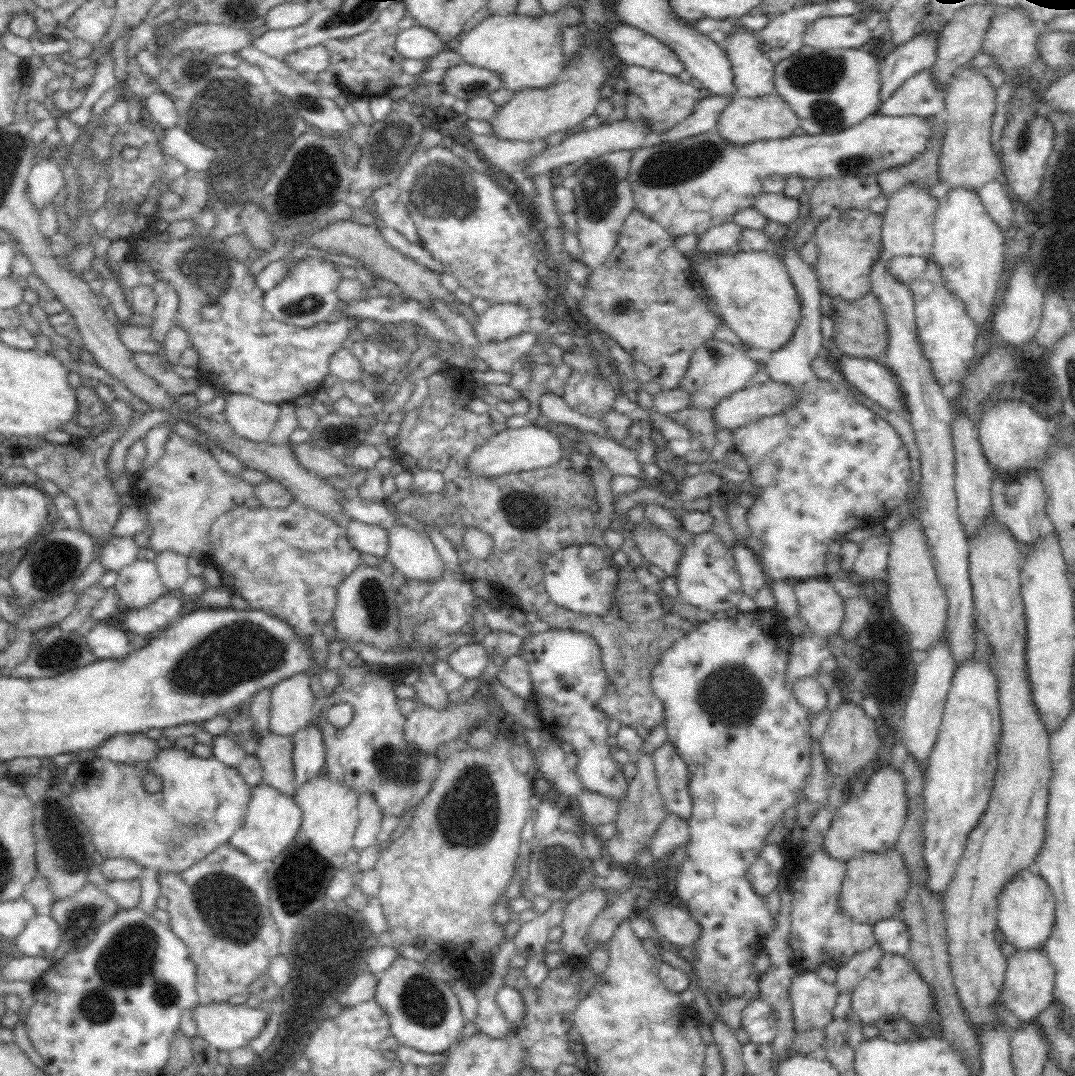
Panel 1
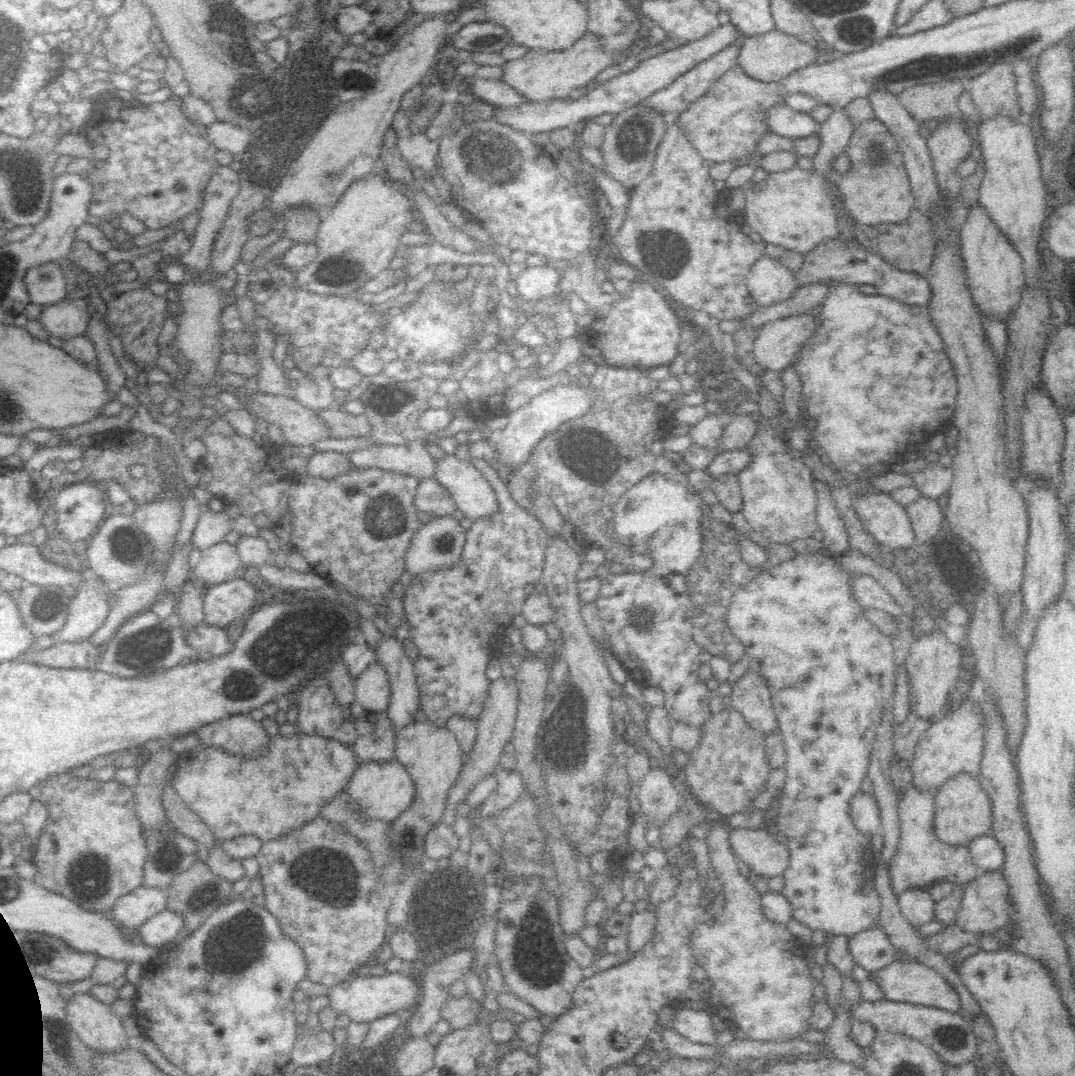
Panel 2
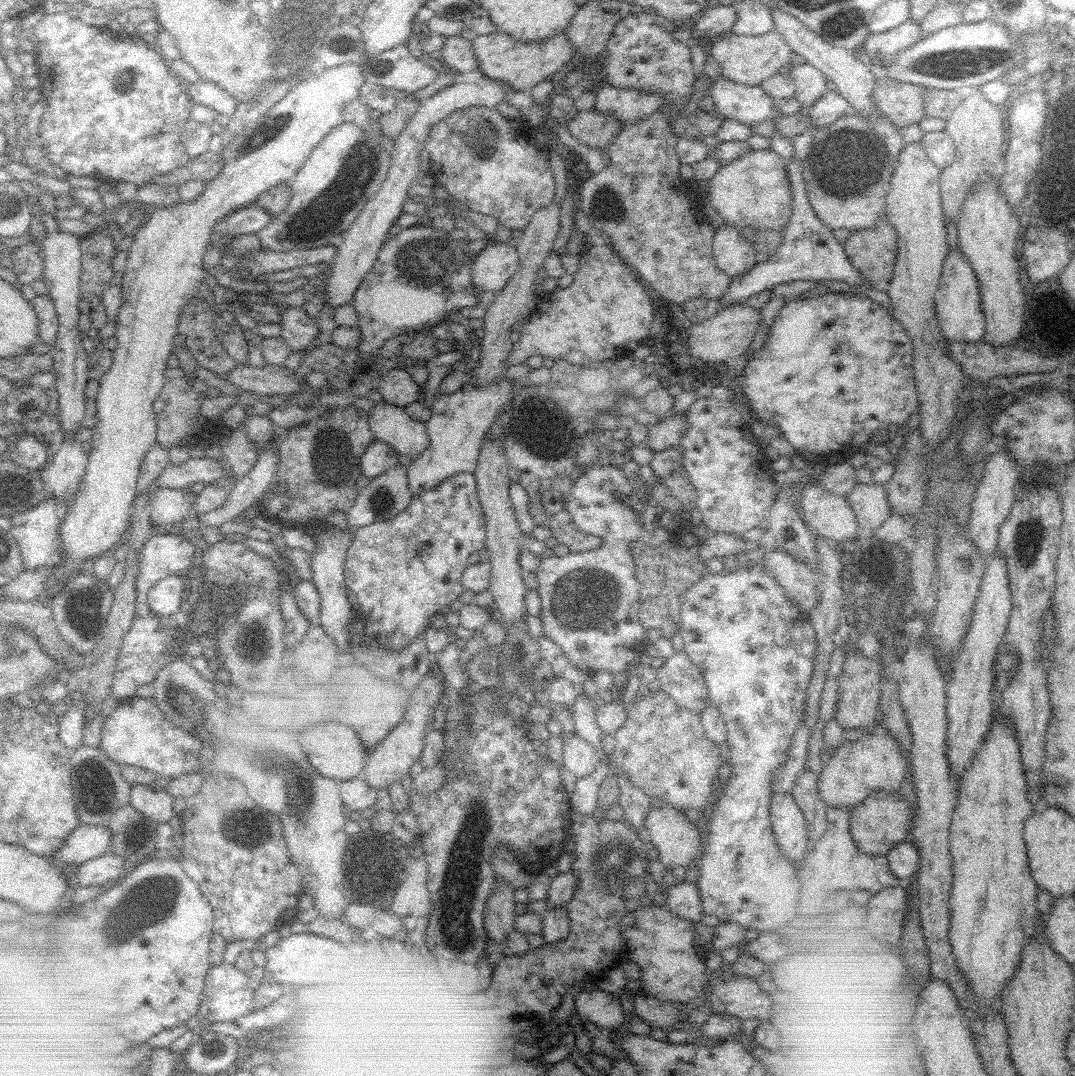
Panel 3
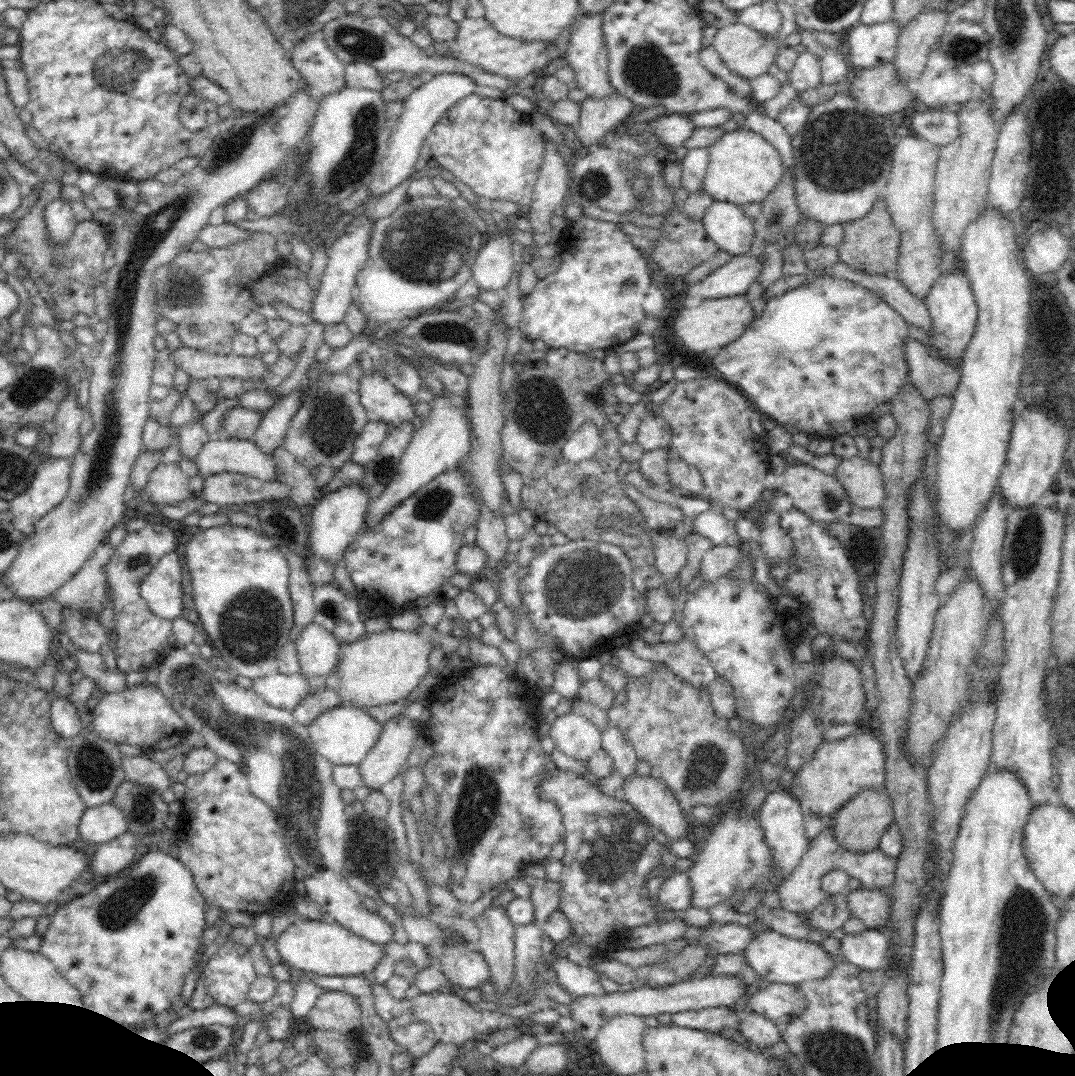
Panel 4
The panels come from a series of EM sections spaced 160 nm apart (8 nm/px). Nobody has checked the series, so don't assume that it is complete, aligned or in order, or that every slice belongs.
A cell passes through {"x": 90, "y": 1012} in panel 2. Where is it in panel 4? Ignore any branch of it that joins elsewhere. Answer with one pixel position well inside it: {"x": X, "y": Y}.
{"x": 31, "y": 974}

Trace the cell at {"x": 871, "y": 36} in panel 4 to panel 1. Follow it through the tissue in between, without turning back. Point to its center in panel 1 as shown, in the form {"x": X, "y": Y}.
{"x": 921, "y": 95}

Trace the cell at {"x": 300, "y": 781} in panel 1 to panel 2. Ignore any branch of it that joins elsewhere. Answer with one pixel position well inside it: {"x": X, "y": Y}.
{"x": 404, "y": 709}

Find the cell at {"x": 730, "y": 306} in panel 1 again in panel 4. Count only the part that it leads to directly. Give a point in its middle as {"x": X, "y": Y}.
{"x": 744, "y": 169}

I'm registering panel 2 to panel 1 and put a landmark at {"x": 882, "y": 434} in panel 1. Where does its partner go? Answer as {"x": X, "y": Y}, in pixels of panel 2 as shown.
{"x": 945, "y": 347}

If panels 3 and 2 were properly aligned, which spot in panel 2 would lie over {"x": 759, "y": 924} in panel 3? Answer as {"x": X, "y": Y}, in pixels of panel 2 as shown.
{"x": 833, "y": 929}

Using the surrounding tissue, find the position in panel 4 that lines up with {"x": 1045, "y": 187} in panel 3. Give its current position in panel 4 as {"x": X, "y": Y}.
{"x": 1048, "y": 172}

